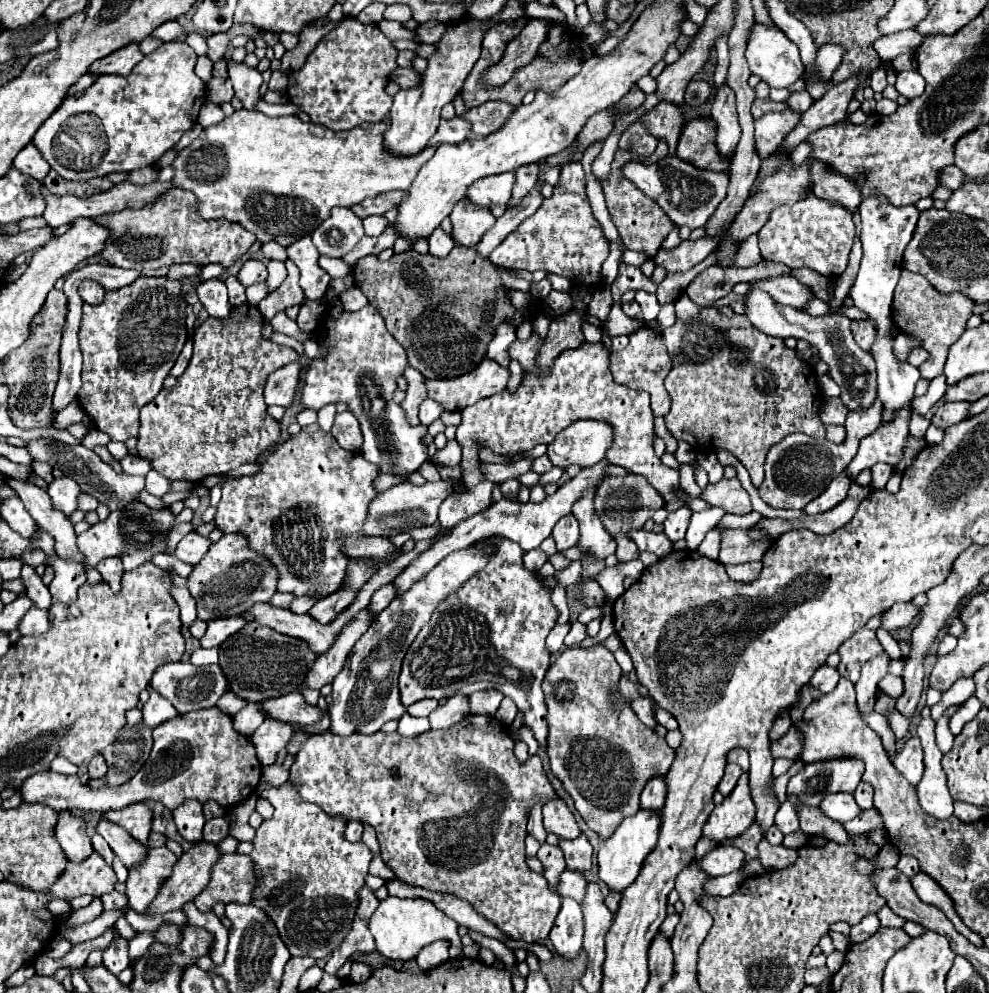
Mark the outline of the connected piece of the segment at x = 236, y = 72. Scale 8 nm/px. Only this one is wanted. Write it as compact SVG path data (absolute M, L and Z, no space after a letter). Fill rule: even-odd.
M224 57L224 61L228 63L228 77L234 85L236 97L246 109L254 109L260 99L258 89L262 85L262 75L256 69L250 69L246 63L236 63L230 57Z

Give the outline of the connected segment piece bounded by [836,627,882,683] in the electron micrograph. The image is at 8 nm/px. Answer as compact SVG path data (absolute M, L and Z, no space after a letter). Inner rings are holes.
M862 627L844 645L840 645L838 653L840 653L840 663L836 669L840 671L842 677L856 683L860 677L860 669L862 669L864 661L882 653L882 645L878 643L876 633L872 629Z

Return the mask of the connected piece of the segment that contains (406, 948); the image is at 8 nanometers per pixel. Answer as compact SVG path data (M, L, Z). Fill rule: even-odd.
M386 897L384 901L380 901L378 909L370 917L368 929L374 935L378 953L384 955L386 959L410 961L420 953L422 947L426 947L438 939L448 939L452 946L463 949L458 935L458 923L448 919L442 911L438 911L430 901L424 901L424 899Z

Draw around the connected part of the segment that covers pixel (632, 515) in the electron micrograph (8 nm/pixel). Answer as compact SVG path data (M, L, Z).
M608 475L600 489L596 491L596 499L594 499L594 505L596 505L596 513L598 517L602 519L604 527L612 533L612 537L616 539L618 543L618 549L616 549L616 557L620 561L632 561L632 559L638 559L638 547L632 543L632 541L626 541L626 537L618 537L618 533L626 533L630 529L638 529L646 523L646 519L650 519L654 515L656 509L662 507L662 499L660 499L660 493L656 493L656 489L646 481L646 477L642 475Z

